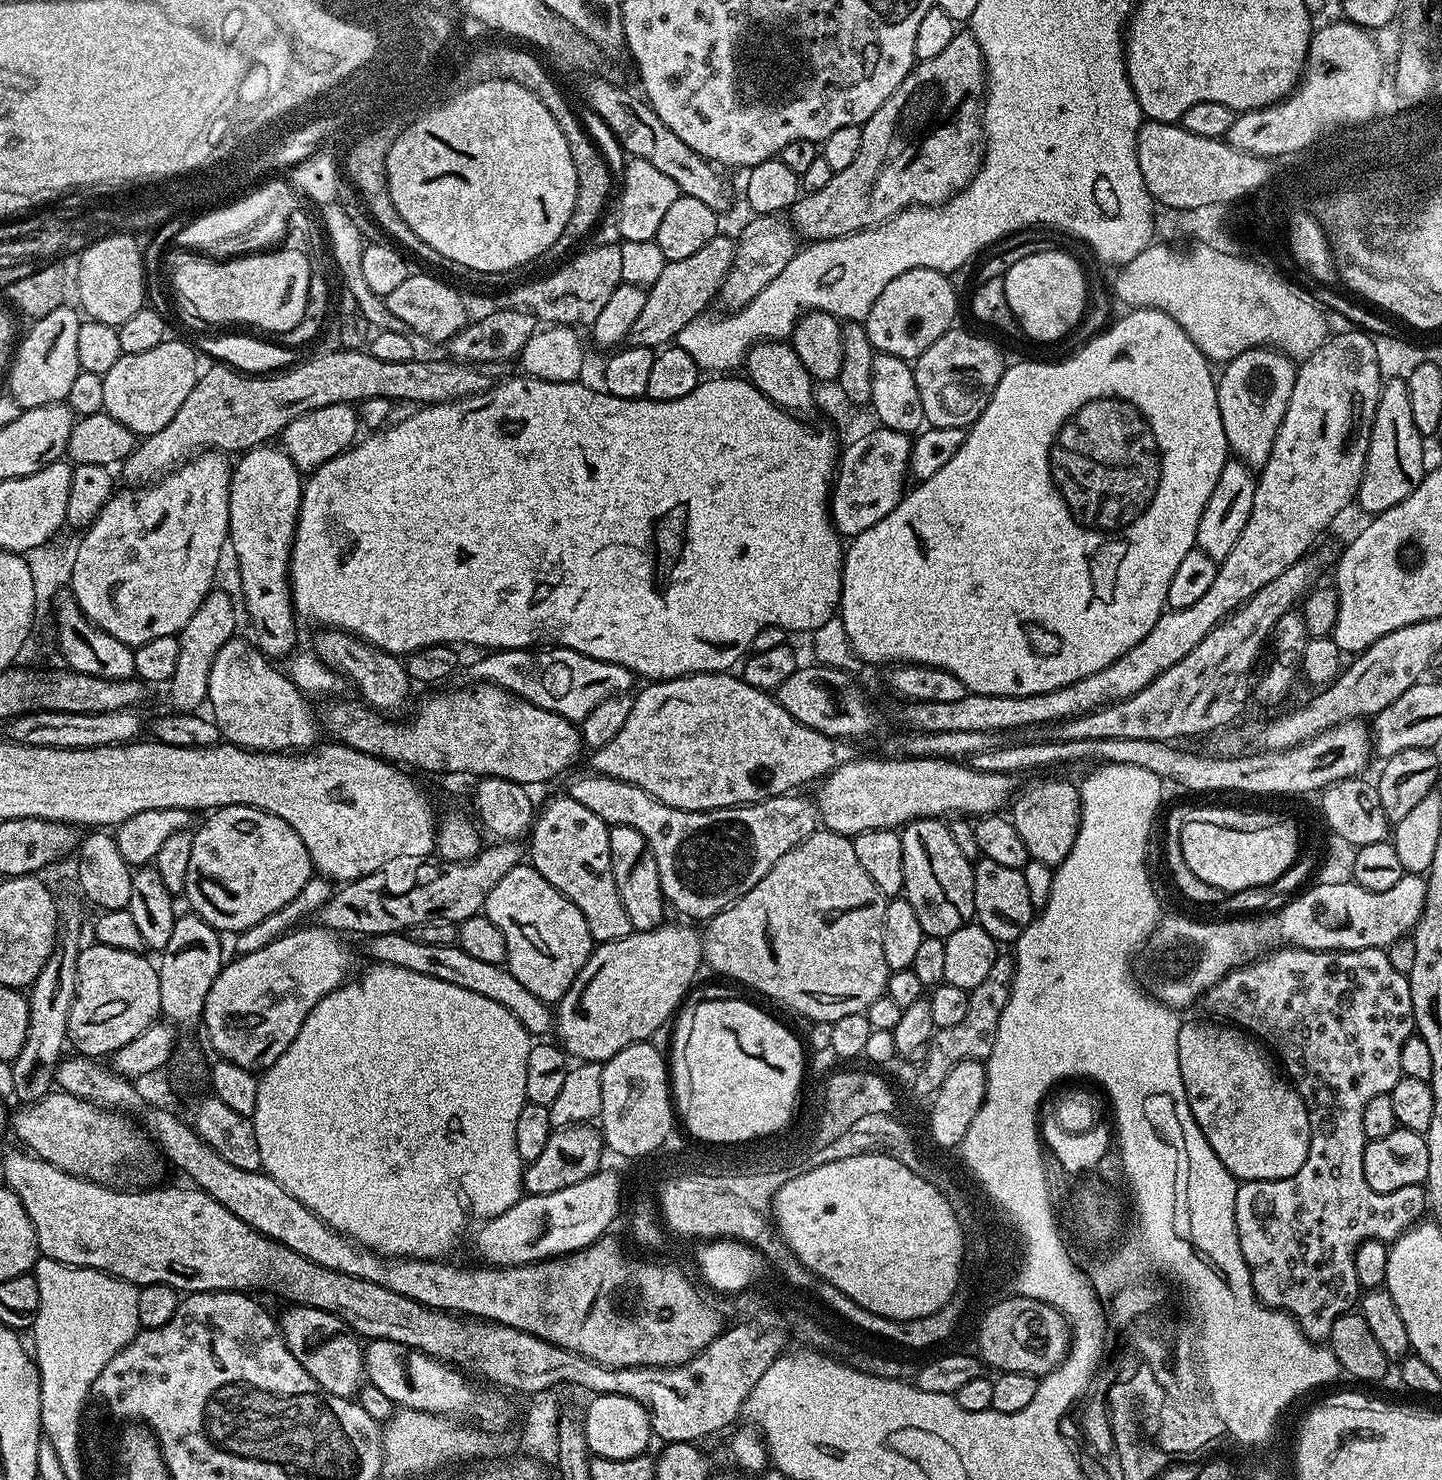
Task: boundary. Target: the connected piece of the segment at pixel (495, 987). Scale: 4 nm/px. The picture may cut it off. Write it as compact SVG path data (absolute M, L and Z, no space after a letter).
M391 932L369 936L363 941L364 948L368 951L369 961L378 964L398 966L402 970L414 970L414 974L426 974L426 978L438 978L438 982L450 982L450 986L462 986L462 990L474 990L474 994L482 994L482 998L490 998L490 1002L498 1002L498 1006L506 1006L518 1022L528 1031L533 1038L544 1038L553 1031L554 1012L549 1005L542 1002L542 998L534 998L514 974L508 972L504 964L482 962L466 954L459 943L431 944L418 942L408 932Z

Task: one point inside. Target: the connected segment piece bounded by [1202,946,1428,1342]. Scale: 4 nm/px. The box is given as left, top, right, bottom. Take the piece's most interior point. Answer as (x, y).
(1337, 1020)

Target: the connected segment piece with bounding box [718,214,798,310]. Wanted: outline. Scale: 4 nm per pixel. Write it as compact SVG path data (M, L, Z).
M780 214L753 215L751 219L752 221L741 230L740 240L738 236L734 262L723 286L720 287L719 303L724 303L725 309L728 310L735 310L758 298L758 294L762 294L762 290L766 290L766 286L770 286L770 282L774 282L774 278L782 274L782 270L786 270L790 258L794 258L798 251L798 233L793 228L791 219Z

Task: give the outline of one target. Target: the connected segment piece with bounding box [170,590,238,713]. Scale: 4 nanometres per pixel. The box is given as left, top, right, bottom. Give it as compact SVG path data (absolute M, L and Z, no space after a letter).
M213 590L208 593L208 597L202 602L202 606L198 606L198 610L194 610L194 614L190 618L190 622L186 622L186 626L178 634L180 642L180 653L178 654L178 666L174 666L174 674L170 681L170 687L172 687L172 704L171 706L177 713L195 713L199 704L203 705L208 699L208 683L210 682L210 666L214 666L214 658L218 658L218 650L222 650L222 646L226 646L226 642L233 639L237 635L236 632L236 608L238 612L238 604L232 601L232 596L228 592L219 592L219 590Z

